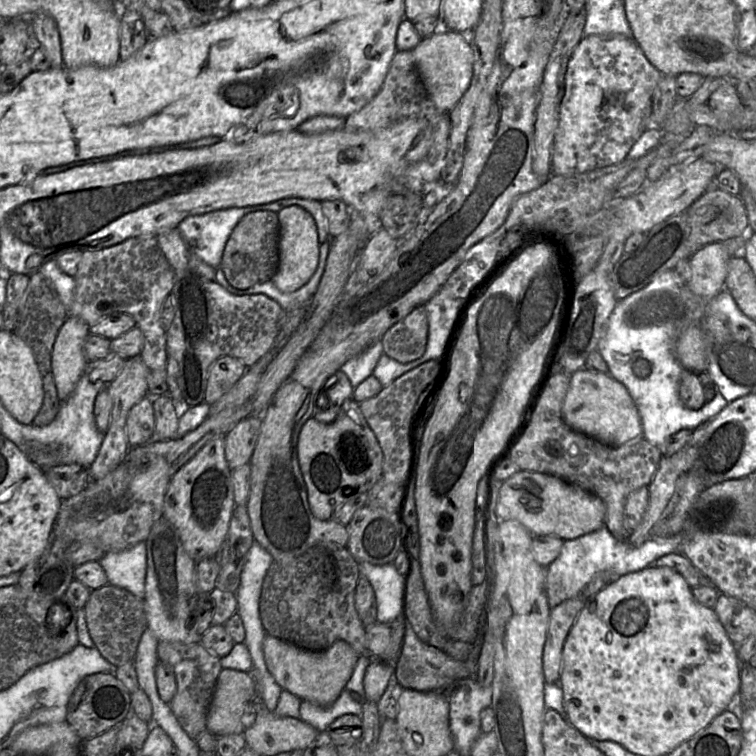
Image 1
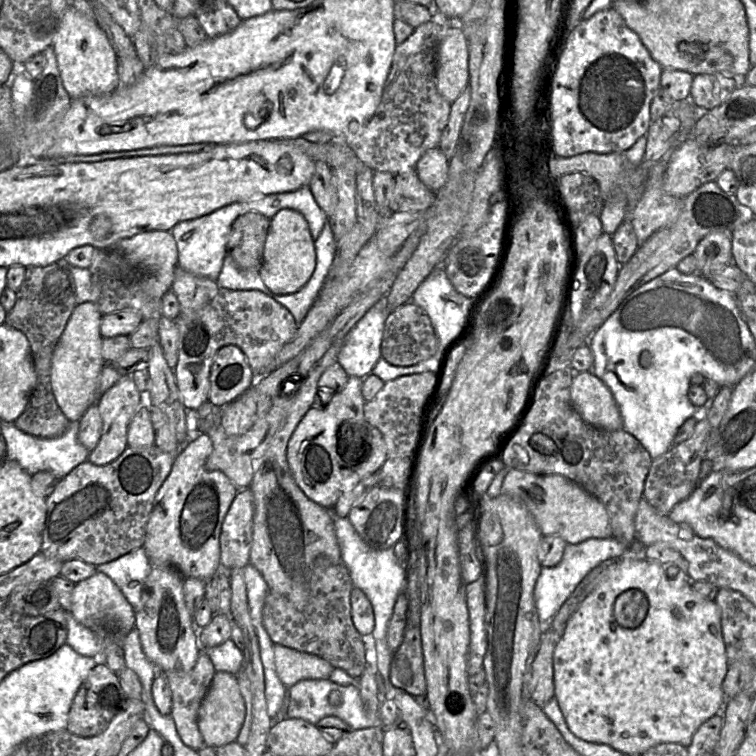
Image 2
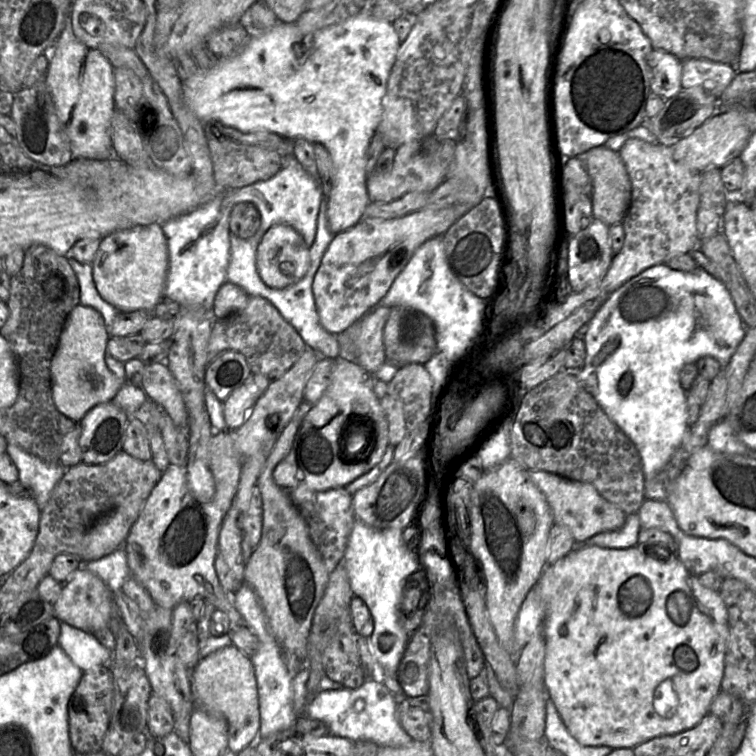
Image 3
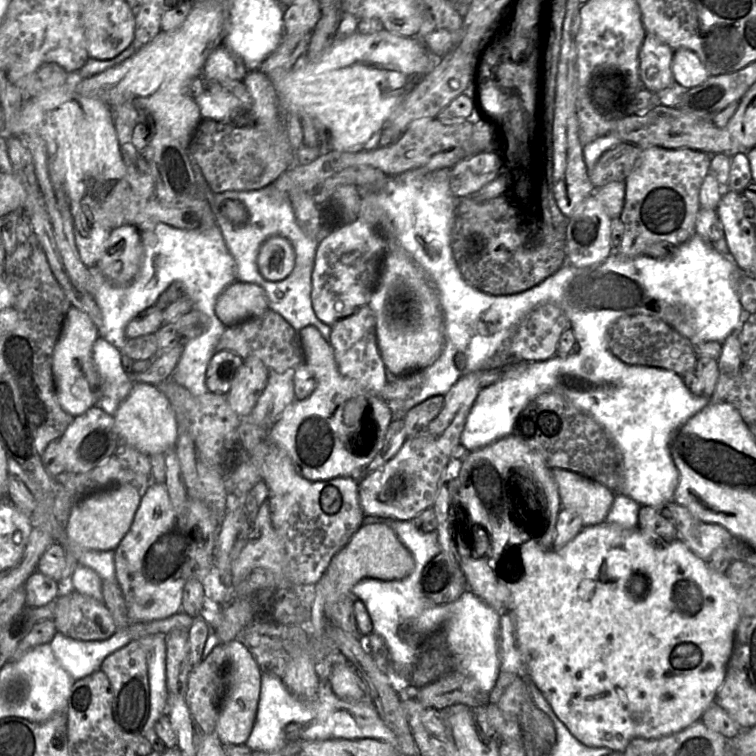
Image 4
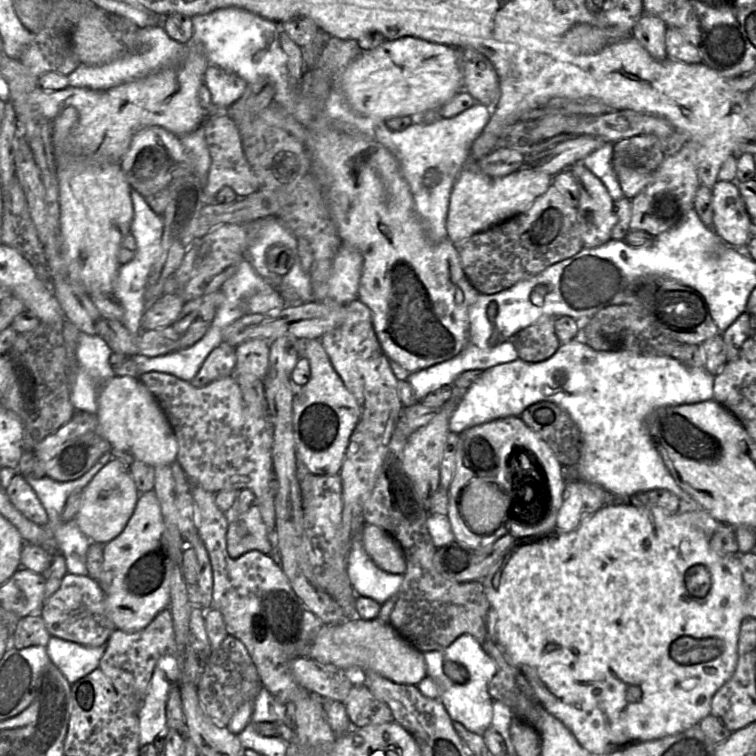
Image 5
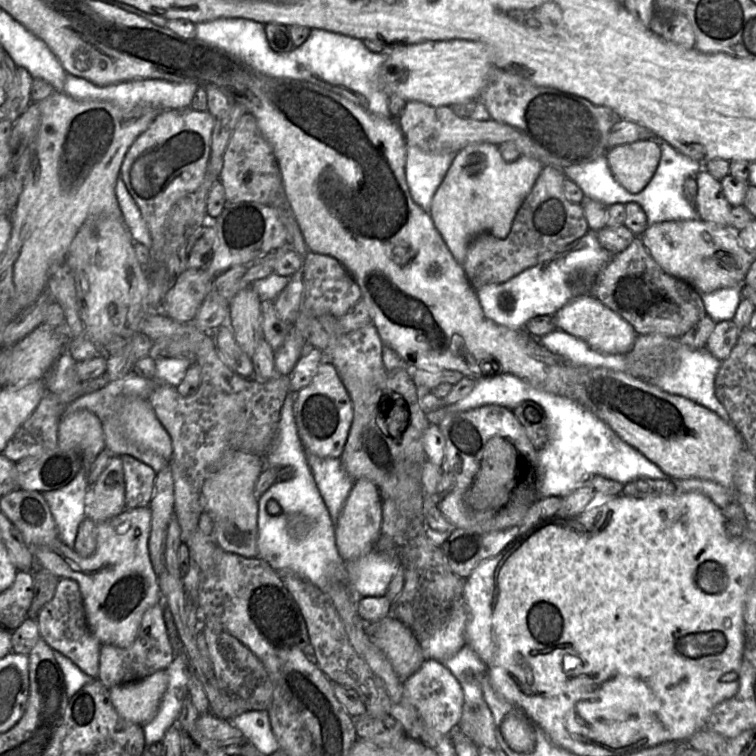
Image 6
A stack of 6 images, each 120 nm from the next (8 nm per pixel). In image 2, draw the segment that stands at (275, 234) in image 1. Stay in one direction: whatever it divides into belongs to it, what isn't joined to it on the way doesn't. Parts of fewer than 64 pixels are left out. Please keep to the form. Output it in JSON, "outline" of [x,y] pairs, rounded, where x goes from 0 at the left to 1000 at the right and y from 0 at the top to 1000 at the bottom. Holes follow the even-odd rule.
{"outline":[[[329,279],[307,296],[300,319],[300,335],[312,349],[331,358],[344,358],[358,290]]]}

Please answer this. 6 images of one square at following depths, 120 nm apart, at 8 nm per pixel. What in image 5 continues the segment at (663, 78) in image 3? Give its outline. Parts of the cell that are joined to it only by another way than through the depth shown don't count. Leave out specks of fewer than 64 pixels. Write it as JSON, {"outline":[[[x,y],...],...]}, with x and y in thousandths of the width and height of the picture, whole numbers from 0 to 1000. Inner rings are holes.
{"outline":[[[852,16],[840,32],[836,45],[865,78],[877,81],[882,78],[881,38],[882,33],[874,24]]]}

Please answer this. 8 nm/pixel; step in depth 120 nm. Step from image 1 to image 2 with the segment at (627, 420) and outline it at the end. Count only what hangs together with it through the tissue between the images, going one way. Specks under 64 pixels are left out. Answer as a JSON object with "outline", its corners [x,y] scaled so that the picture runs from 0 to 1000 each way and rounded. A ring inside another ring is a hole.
{"outline":[[[783,491],[761,492],[755,532],[778,561],[803,570],[824,567],[819,538],[808,516]]]}

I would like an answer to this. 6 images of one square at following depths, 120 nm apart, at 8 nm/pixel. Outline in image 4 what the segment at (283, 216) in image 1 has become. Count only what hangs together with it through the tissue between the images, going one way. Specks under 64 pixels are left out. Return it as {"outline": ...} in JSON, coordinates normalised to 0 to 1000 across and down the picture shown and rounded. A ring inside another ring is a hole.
{"outline":[[[358,312],[344,325],[341,354],[356,372],[372,372],[390,354],[392,336],[384,317],[374,312]]]}

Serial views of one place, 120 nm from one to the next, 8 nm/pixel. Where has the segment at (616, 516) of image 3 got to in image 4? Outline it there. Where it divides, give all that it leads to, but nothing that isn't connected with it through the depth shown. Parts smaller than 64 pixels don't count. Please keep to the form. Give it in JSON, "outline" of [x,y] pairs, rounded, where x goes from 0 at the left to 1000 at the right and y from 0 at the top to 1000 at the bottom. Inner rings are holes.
{"outline":[[[731,619],[730,626],[738,642],[743,672],[765,679],[772,697],[800,689],[812,663],[812,651],[754,622]]]}

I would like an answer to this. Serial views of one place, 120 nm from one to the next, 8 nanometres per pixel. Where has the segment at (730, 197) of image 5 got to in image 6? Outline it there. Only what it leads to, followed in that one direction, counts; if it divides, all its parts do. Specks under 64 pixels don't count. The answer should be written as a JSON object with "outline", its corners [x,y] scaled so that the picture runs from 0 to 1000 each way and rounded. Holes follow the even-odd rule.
{"outline":[[[933,221],[919,233],[923,246],[921,279],[930,292],[964,300],[968,271],[958,259],[952,238]]]}

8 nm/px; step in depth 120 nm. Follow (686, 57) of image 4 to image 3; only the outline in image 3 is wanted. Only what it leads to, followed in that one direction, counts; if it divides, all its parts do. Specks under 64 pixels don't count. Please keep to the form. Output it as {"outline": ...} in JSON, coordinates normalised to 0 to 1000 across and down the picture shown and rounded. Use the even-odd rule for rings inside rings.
{"outline":[[[907,78],[902,81],[902,116],[929,115],[952,132],[974,98],[974,86],[935,78]]]}

